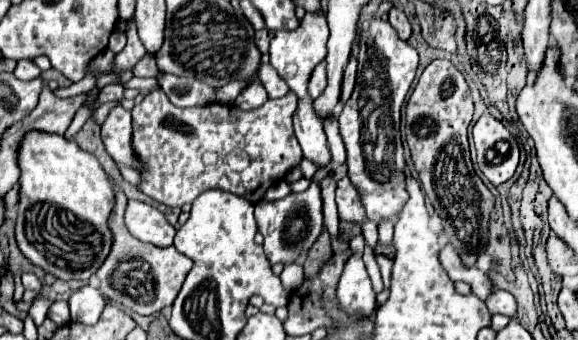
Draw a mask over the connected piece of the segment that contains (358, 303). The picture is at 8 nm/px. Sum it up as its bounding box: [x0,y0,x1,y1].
[337,235,375,314]

